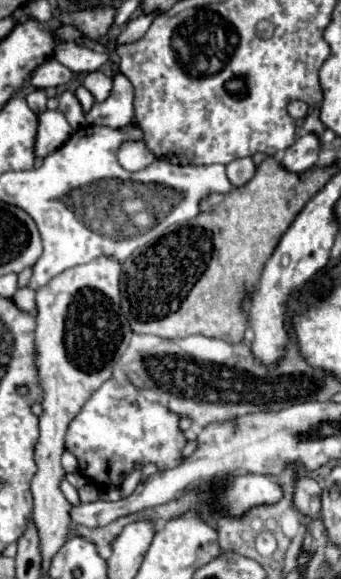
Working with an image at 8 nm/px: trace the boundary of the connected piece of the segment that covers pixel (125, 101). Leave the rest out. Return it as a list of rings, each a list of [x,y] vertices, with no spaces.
[[[117,74],[113,80],[111,96],[105,102],[95,102],[87,112],[87,124],[103,124],[111,128],[125,128],[133,120],[133,86]]]

